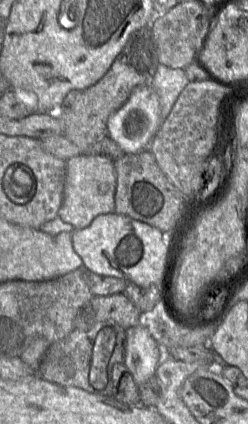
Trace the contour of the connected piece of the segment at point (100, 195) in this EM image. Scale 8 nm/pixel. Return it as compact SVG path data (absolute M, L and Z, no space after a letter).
M78 155L66 160L63 202L58 217L75 229L90 225L100 214L115 213L116 172L114 161L103 156Z

